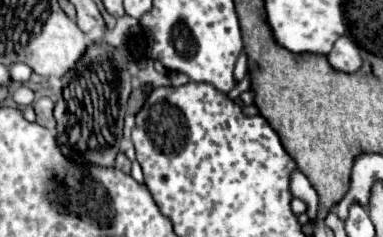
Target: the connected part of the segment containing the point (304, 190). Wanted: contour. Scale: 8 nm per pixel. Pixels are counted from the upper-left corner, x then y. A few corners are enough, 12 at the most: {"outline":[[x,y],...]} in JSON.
{"outline":[[293,170],[291,194],[307,204],[307,216],[315,220],[317,192],[305,174]]}

